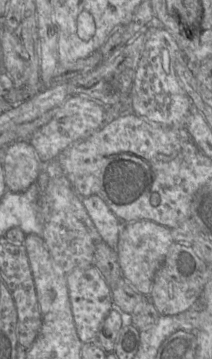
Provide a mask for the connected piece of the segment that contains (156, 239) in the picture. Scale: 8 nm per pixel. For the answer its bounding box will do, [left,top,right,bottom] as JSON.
[117,220,173,297]

